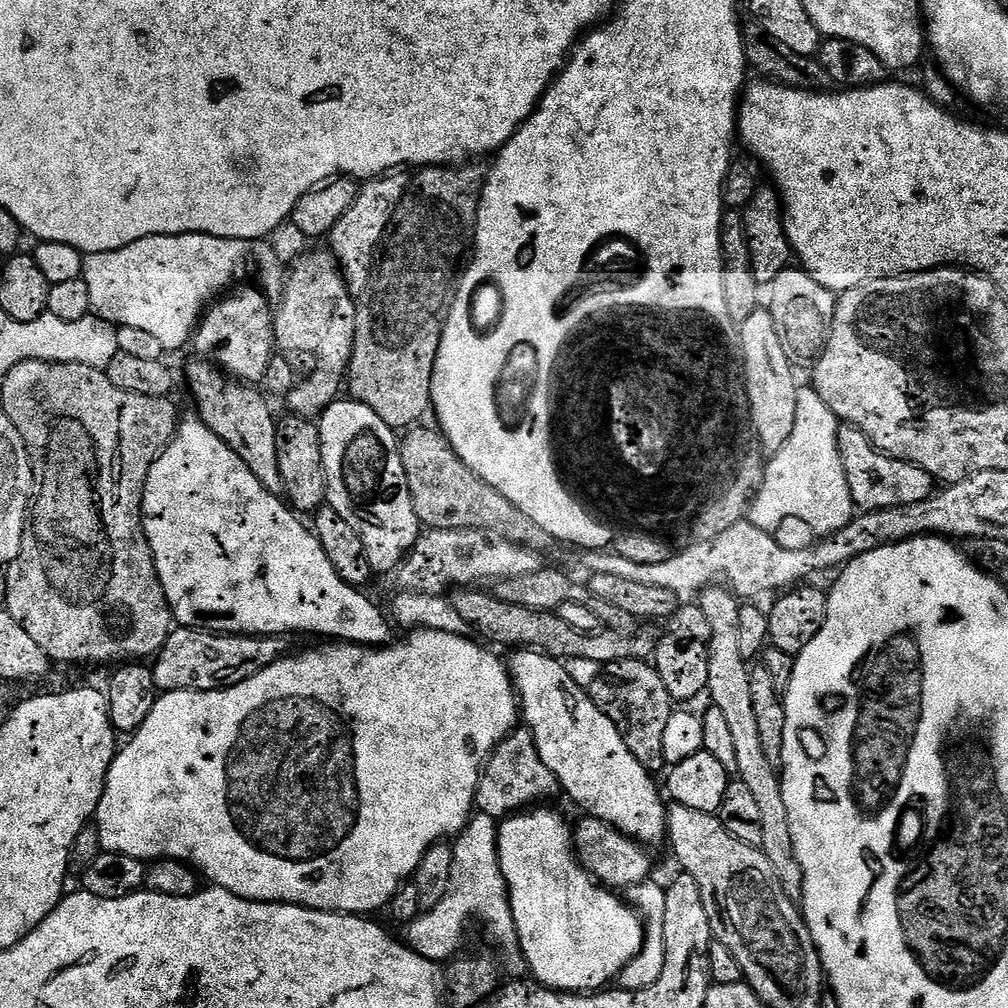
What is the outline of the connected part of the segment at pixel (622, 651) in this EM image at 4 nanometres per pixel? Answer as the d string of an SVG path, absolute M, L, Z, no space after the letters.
M464 586L453 591L450 601L454 609L458 610L459 617L481 641L491 642L493 645L505 644L508 650L535 650L561 662L584 658L600 665L623 660L648 660L656 651L658 636L657 633L652 633L648 626L641 627L644 628L641 632L601 630L594 634L578 634L578 630L566 626L566 622L562 622L562 618L558 618L555 612L514 606L510 602L499 600L491 591L481 590L476 586Z

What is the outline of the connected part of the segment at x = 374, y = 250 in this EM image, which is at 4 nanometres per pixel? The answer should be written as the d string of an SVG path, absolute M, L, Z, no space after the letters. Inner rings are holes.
M385 174L363 181L358 198L354 198L354 206L350 206L350 210L338 218L338 226L334 226L334 230L326 237L326 243L329 244L327 247L335 256L346 286L353 294L362 294L366 290L372 277L372 265L378 255L380 240L410 183L407 175L400 175L404 174Z

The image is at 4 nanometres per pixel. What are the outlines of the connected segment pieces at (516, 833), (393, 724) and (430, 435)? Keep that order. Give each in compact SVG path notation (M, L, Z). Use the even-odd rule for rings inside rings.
M536 806L531 810L521 810L508 817L507 820L499 821L498 827L498 858L504 881L508 887L508 901L512 907L512 921L516 927L516 942L519 955L524 955L524 960L528 963L528 968L532 971L531 979L537 984L543 984L546 988L554 988L557 992L595 992L607 989L619 977L620 972L638 953L644 945L645 926L640 919L635 908L629 906L623 899L620 900L615 891L601 886L594 877L584 869L579 860L576 859L574 847L574 832L568 824L556 812L551 812L551 807Z
M417 628L409 631L405 640L397 639L387 646L379 648L366 648L363 644L345 644L343 642L324 642L321 648L308 648L297 656L285 654L279 660L275 660L266 670L254 674L254 678L246 678L238 686L219 688L216 692L166 692L157 699L154 710L150 710L150 718L142 722L137 732L131 733L128 745L121 747L112 759L112 765L106 778L106 786L102 798L96 807L94 827L100 835L100 847L105 852L117 852L123 856L129 856L135 860L155 862L157 860L178 860L191 866L201 877L204 876L215 887L230 890L230 894L241 896L243 900L257 900L263 904L300 904L303 908L313 908L319 912L342 912L350 916L364 916L365 914L376 914L379 910L387 909L394 894L415 873L416 867L422 862L426 850L434 845L455 838L468 824L474 815L476 803L476 788L480 784L480 773L484 761L492 755L492 749L497 748L508 733L513 731L518 724L518 697L512 682L507 663L499 660L491 647L477 642L475 639L458 634L444 633L442 630Z
M413 426L403 433L400 457L410 486L410 498L414 502L414 514L425 529L474 530L541 554L547 553L548 547L553 547L552 537L538 526L538 522L526 518L526 514L510 502L510 498L498 494L494 486L482 482L478 474L471 472L435 427L424 427Z

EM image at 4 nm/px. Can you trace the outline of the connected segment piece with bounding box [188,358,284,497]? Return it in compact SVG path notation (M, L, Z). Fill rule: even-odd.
M203 358L193 361L188 368L188 388L196 399L195 415L206 427L214 430L214 434L218 434L218 438L222 438L222 442L242 458L242 462L246 462L250 474L254 474L270 494L283 497L282 474L278 474L277 417L272 416L269 397L259 387L229 378L215 364Z

